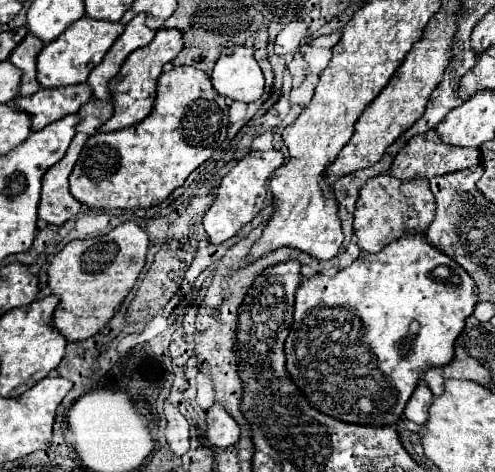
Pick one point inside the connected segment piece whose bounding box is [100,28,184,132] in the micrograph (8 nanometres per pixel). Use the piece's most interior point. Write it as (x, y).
(134, 88)

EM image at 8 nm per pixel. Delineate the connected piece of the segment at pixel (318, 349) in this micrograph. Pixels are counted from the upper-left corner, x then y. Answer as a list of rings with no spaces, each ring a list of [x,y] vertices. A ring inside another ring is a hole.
[[[406,234],[378,254],[362,254],[334,278],[324,274],[302,280],[292,330],[284,342],[286,370],[312,408],[348,424],[398,426],[404,406],[428,368],[452,362],[454,342],[476,306],[476,284],[464,268],[438,252],[424,236]],[[312,302],[342,302],[336,308],[314,308]]]

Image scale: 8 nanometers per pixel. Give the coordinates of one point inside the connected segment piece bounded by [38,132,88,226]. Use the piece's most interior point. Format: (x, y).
(57, 205)

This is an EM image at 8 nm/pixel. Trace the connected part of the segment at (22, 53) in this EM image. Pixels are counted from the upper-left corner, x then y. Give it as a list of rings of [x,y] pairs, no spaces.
[[[28,34],[10,56],[10,62],[22,70],[20,96],[32,96],[34,92],[40,90],[40,84],[36,80],[36,56],[40,54],[42,48],[44,42],[34,34]]]

